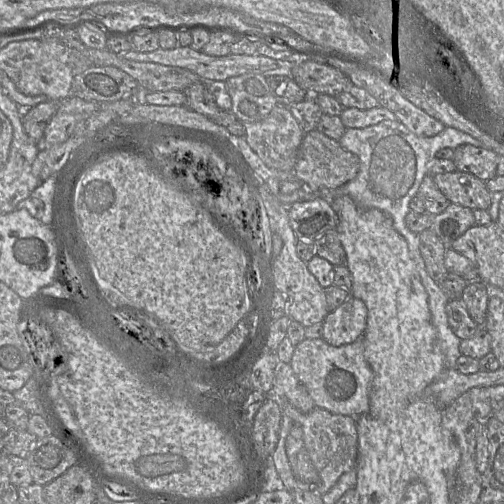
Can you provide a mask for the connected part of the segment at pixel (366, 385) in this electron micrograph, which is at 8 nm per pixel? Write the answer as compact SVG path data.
M362 337L341 346L332 346L322 338L305 338L294 347L289 364L316 407L349 416L361 416L369 410L373 373L364 357Z

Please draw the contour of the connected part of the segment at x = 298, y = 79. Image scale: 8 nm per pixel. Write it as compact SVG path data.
M309 59L292 68L292 79L309 94L340 94L351 82L341 71L325 62Z

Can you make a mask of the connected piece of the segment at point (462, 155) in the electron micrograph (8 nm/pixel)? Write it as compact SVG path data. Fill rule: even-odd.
M463 144L454 149L453 162L456 170L470 173L486 182L496 176L500 155L483 146Z

